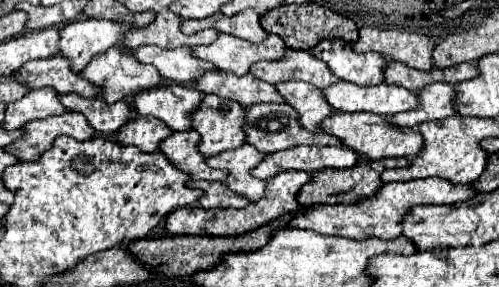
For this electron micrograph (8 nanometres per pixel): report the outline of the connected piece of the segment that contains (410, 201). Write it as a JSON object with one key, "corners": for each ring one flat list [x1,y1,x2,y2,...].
{"corners":[[429,177,429,179,415,179,407,183,385,183,383,189,375,197,369,197,365,201,359,201,355,205,315,205,309,207,305,213,299,213,291,219,289,227,299,227,299,229,311,229,315,233,323,235,341,235,341,237,351,237,351,239,367,239,367,237,377,237,377,239,395,239,401,235,401,221,405,219,405,213,413,209,415,205,423,203,455,203,455,201,465,201,473,199,477,191,473,189,471,183,465,185,453,185,451,181,439,179,439,177]]}

